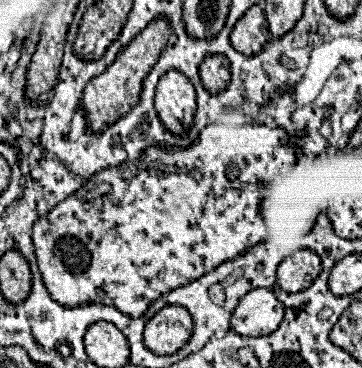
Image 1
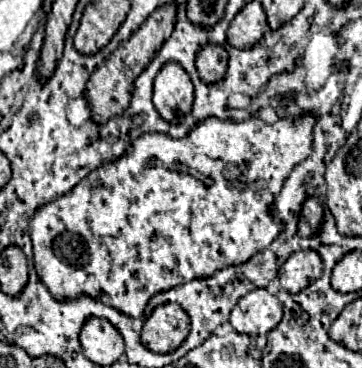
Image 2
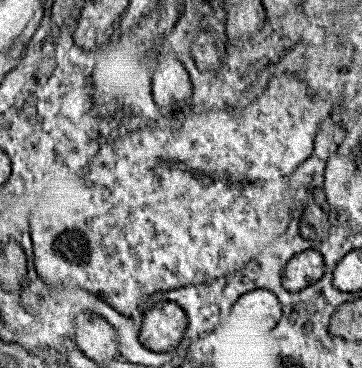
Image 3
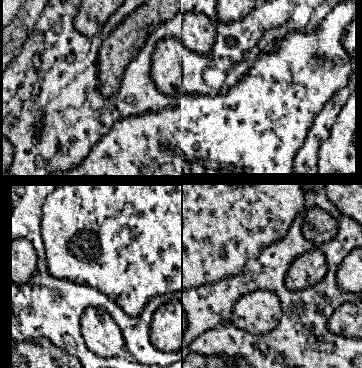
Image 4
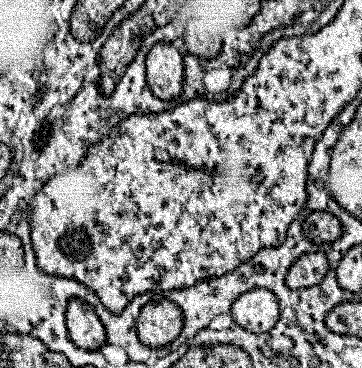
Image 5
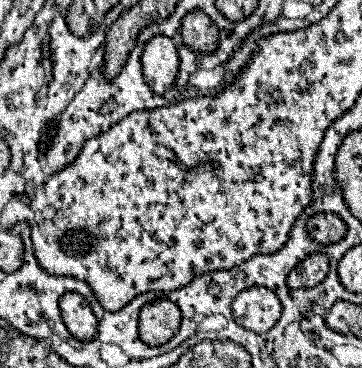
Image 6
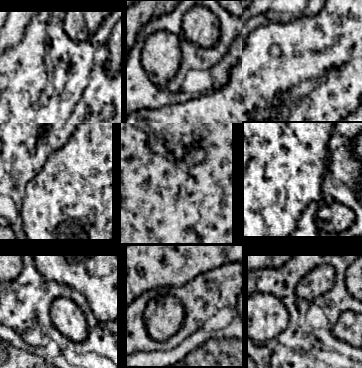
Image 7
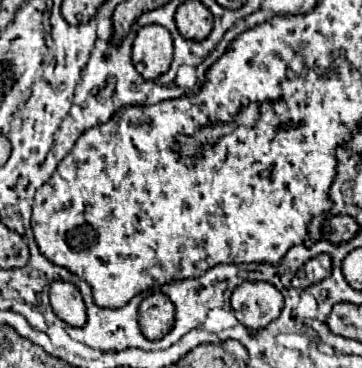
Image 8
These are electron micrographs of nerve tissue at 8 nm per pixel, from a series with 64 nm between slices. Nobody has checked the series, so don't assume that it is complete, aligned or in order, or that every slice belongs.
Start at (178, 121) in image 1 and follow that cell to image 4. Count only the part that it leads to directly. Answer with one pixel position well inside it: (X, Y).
(172, 71)

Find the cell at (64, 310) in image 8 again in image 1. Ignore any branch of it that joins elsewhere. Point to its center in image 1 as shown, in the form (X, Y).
(105, 345)

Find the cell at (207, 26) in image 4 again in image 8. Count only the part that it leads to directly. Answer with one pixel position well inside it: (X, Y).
(193, 19)

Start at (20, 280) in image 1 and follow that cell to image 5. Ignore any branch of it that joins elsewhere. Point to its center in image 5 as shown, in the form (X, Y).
(9, 250)

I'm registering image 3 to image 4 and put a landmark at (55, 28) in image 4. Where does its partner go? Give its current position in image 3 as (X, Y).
(53, 38)

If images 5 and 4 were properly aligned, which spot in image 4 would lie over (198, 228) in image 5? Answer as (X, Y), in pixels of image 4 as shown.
(199, 228)

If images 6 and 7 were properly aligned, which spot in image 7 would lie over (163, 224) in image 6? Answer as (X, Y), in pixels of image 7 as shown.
(153, 222)

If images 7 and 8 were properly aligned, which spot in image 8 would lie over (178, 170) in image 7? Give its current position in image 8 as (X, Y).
(188, 172)

